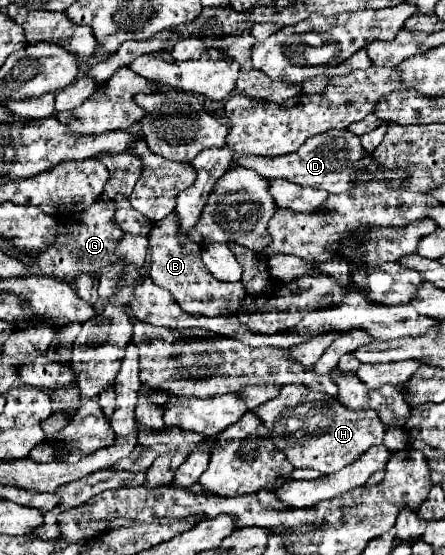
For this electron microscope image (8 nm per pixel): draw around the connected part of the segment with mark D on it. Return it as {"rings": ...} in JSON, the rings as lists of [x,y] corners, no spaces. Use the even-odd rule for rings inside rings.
{"rings":[[[331,129],[329,133],[323,133],[321,137],[311,137],[293,155],[285,155],[285,157],[239,157],[237,165],[253,169],[267,179],[287,179],[287,181],[297,183],[301,187],[325,189],[327,193],[343,193],[345,189],[351,189],[349,169],[353,169],[353,163],[357,163],[363,155],[365,155],[365,149],[361,147],[361,141],[357,135],[353,135],[351,131],[345,131],[345,129],[343,131]]]}

